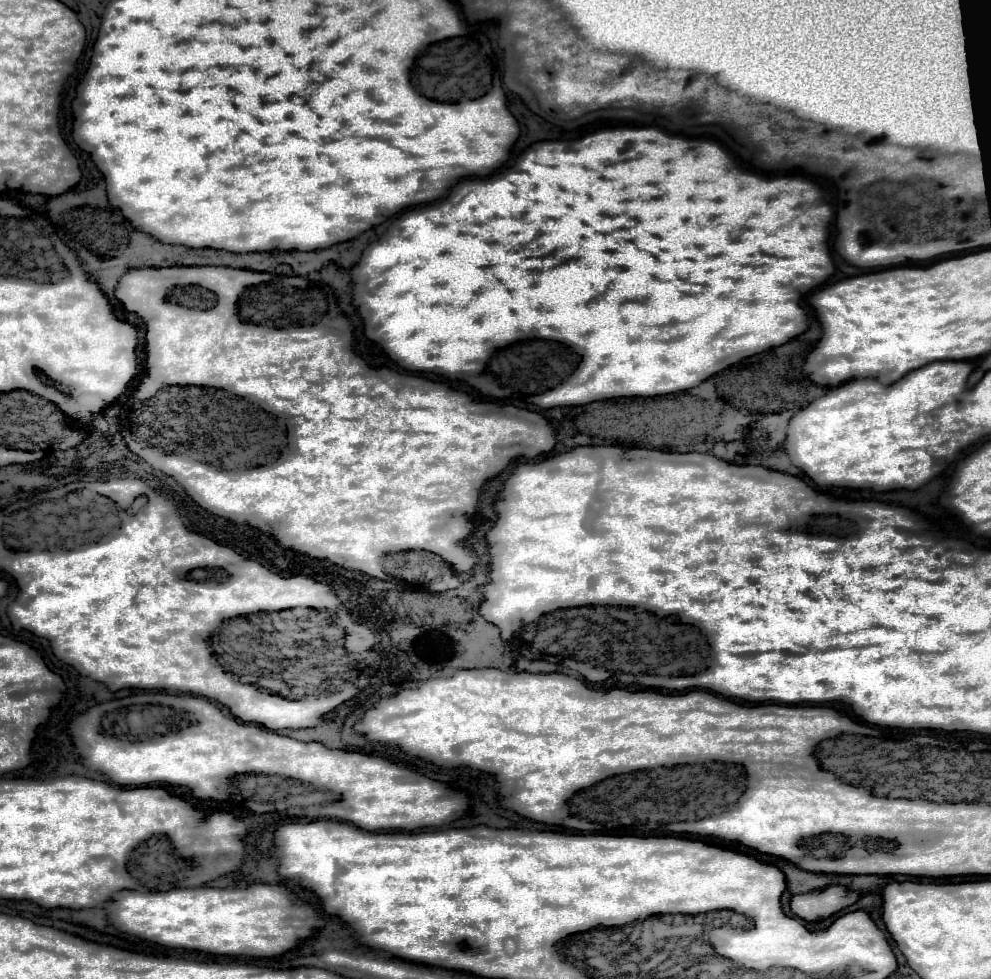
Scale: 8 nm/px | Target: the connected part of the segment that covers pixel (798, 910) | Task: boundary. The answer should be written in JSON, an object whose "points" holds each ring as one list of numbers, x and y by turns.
{"points":[[827,887,823,891,813,891,807,895,795,895,791,899,791,909,797,917,805,921,815,921,825,919,855,901,857,895,851,895,845,887]]}

